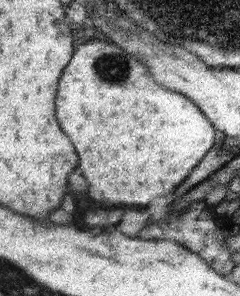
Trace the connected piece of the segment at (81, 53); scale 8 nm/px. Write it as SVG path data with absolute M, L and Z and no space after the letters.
M90 39L77 46L72 57L72 63L68 63L62 71L60 77L60 95L56 95L56 119L60 119L60 129L66 133L66 137L70 139L70 143L74 145L76 151L80 151L80 171L82 177L86 179L88 185L88 195L94 201L110 201L110 203L120 203L120 205L140 205L145 206L152 197L158 195L166 195L172 193L176 189L176 185L198 165L200 157L210 149L210 145L214 143L214 133L216 128L210 120L193 104L186 96L182 96L178 92L166 91L166 88L160 87L151 78L147 67L130 52L122 51L119 47L109 41Z

